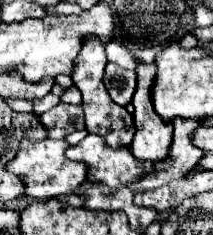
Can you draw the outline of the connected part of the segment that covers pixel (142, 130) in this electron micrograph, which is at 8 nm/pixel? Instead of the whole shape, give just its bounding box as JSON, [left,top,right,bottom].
[130,65,172,161]

